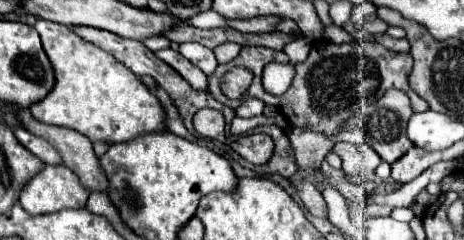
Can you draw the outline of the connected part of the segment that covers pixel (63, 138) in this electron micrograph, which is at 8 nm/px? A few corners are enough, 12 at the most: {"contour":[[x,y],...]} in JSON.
{"contour":[[18,110],[22,128],[50,142],[90,192],[108,180],[92,142],[70,128],[42,124]]}

